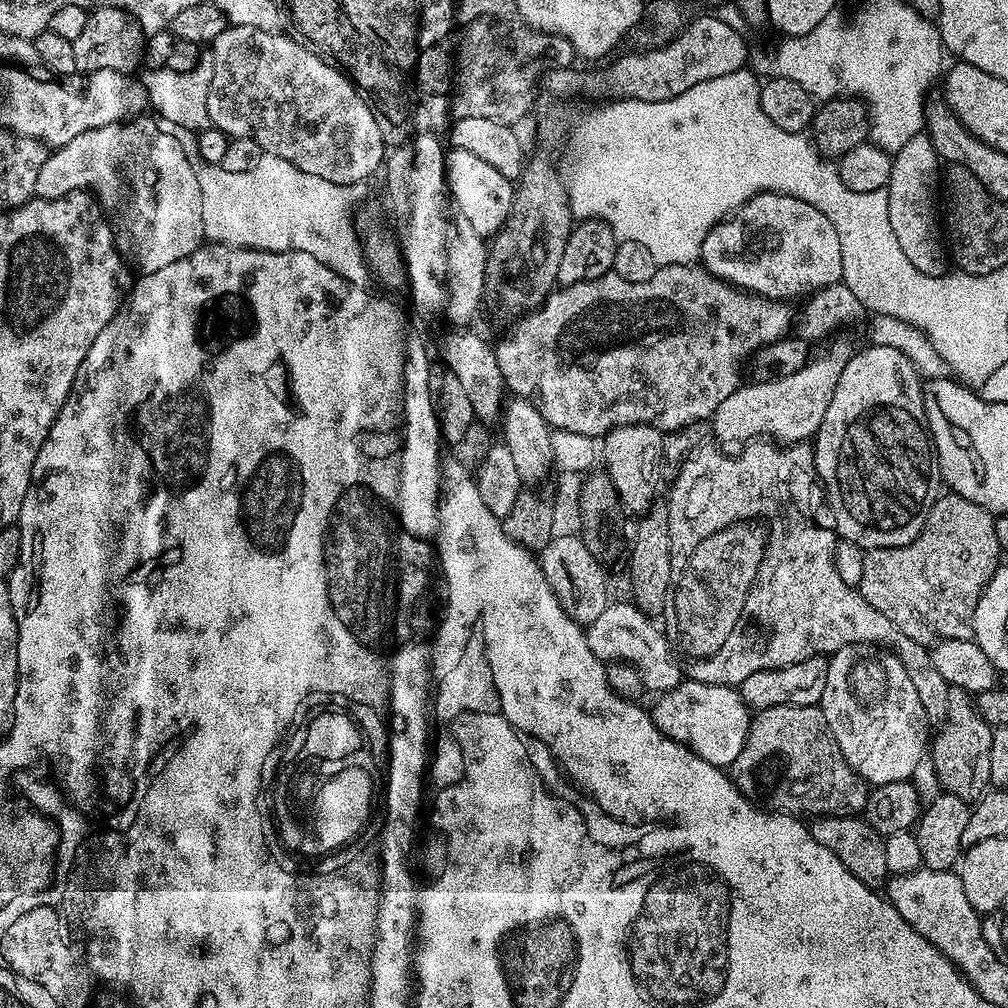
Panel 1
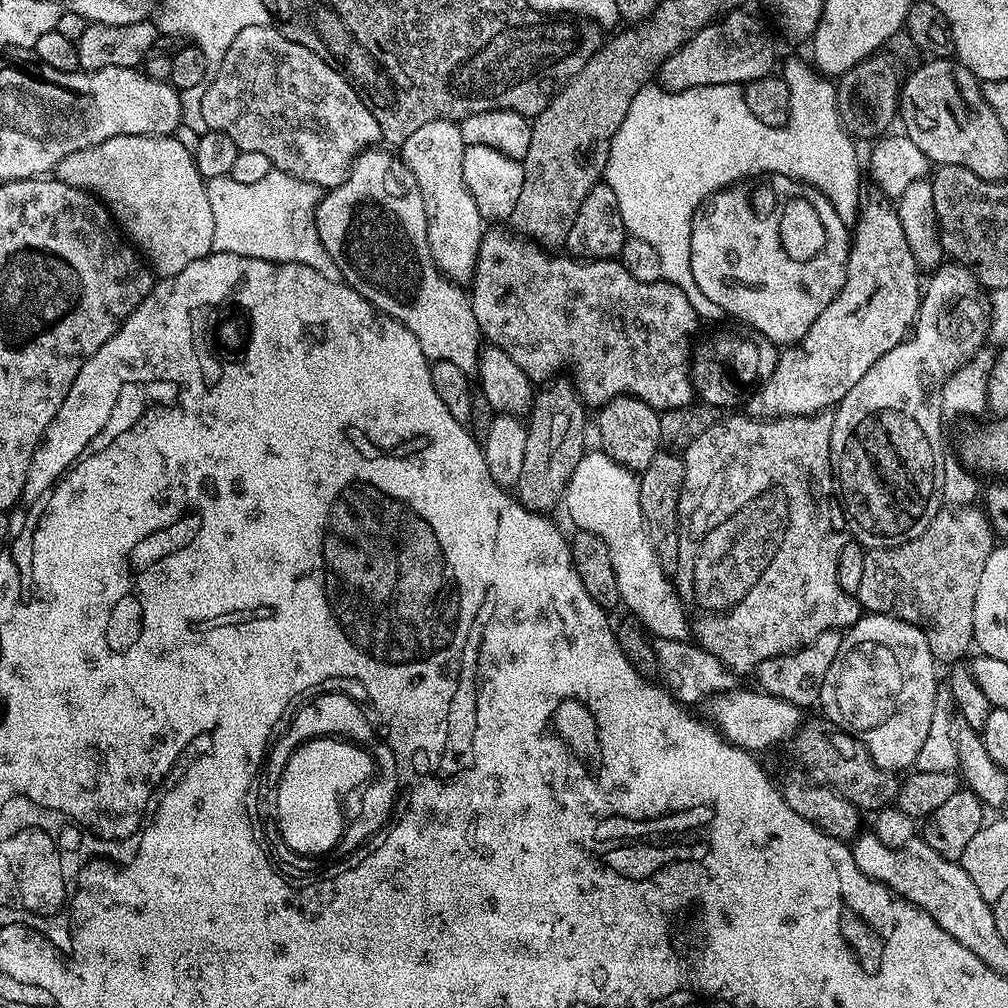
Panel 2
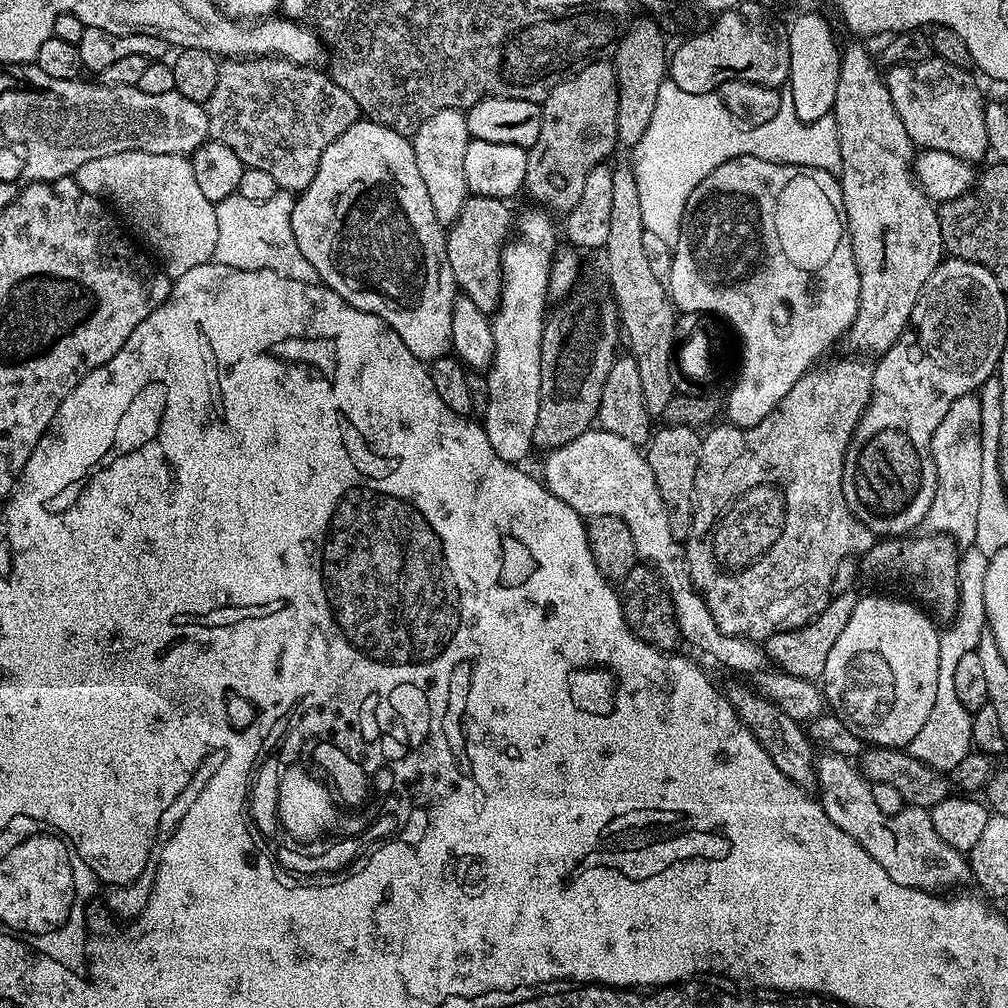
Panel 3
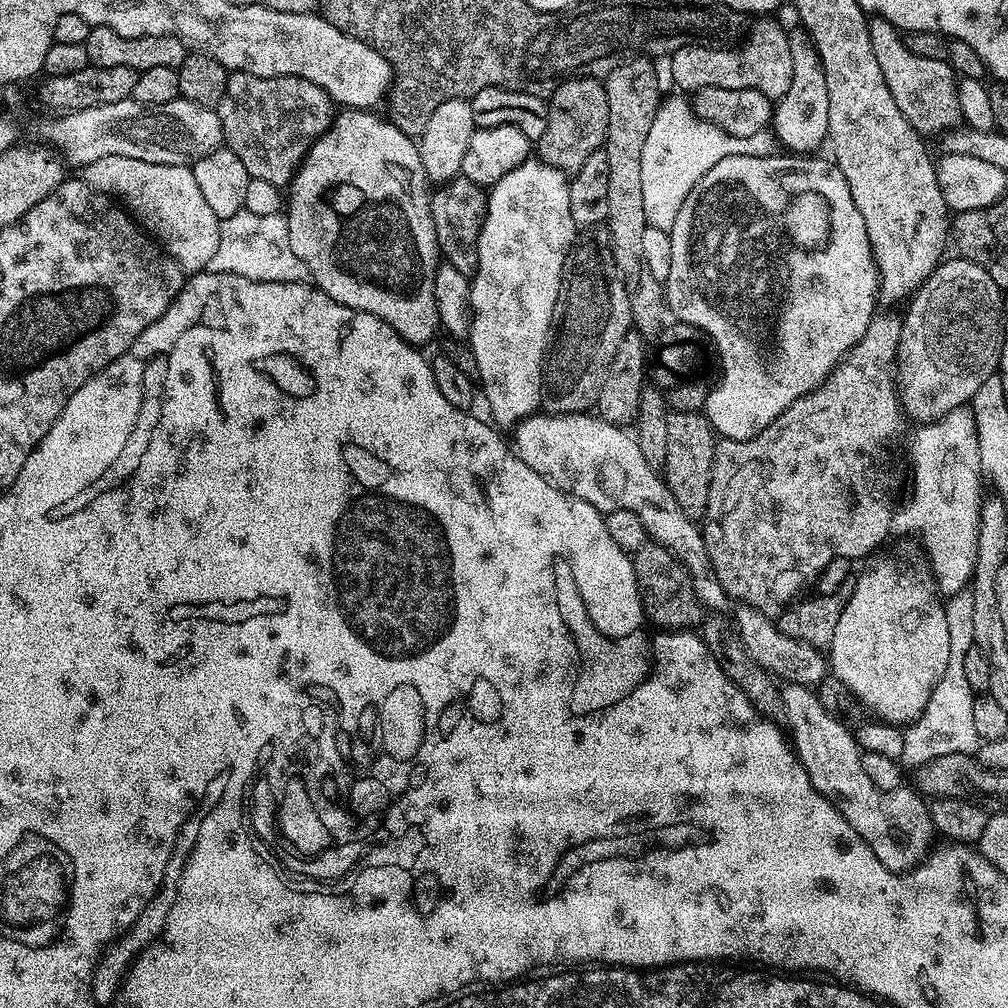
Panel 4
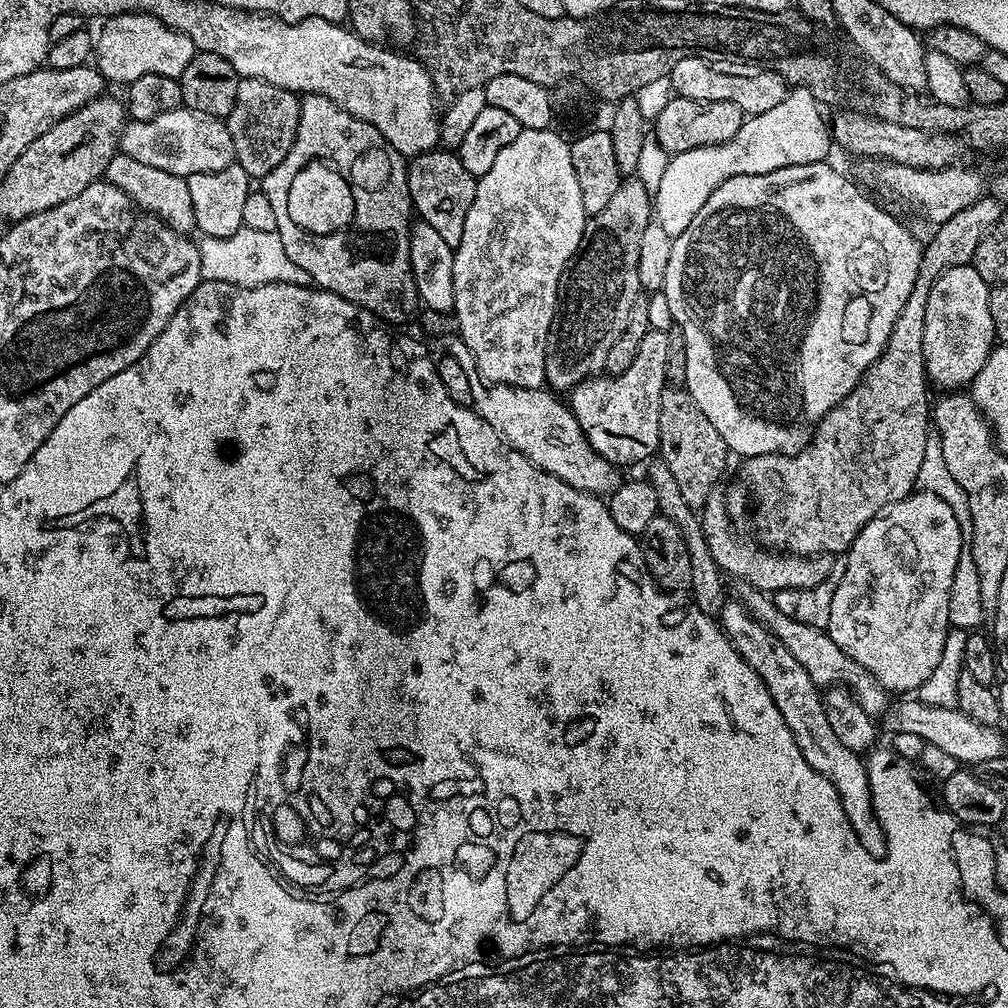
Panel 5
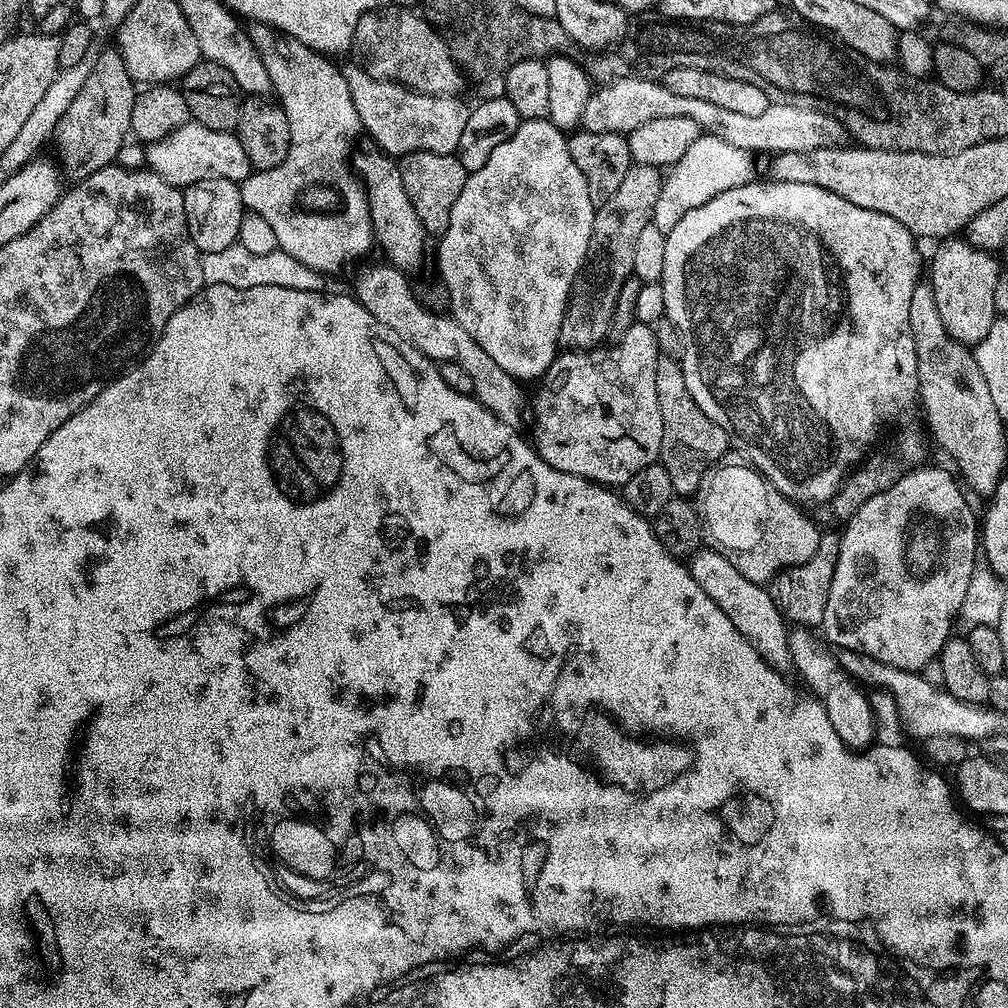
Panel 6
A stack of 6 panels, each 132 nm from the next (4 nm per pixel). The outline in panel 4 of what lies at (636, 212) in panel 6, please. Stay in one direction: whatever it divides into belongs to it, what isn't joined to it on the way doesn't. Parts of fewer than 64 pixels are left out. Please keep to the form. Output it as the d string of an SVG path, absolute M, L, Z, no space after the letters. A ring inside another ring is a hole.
M604 226L583 229L568 251L558 298L554 302L552 331L544 357L544 387L540 394L543 411L559 414L595 409L598 394L602 394L602 382L606 382L606 370L610 370L610 361L618 350L618 342L622 342L622 338L632 327L630 298L624 285L624 276L615 262L611 234Z

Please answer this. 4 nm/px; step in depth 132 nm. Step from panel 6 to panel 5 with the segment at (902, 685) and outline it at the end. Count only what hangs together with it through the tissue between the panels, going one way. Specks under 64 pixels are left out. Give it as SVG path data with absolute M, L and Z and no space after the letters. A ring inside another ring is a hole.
M741 583L739 587L739 599L748 609L749 614L767 626L782 642L782 646L786 646L786 650L790 650L790 654L798 658L801 666L806 666L810 678L816 685L846 688L863 706L868 716L883 717L890 707L890 693L876 681L874 674L870 674L870 670L866 670L866 666L850 658L850 654L846 654L846 650L842 650L842 646L838 646L838 642L834 642L834 638L830 638L825 629L805 626L802 622L794 622L794 618L786 618L786 614L778 610L775 599L769 593L745 583Z

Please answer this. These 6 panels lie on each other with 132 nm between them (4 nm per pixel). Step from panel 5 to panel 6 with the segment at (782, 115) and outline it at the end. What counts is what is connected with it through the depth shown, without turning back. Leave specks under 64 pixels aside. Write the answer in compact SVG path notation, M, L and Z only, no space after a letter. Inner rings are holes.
M702 134L697 140L692 140L690 150L686 150L686 154L682 154L682 158L678 158L678 162L671 165L663 177L658 202L652 211L652 224L658 226L658 230L662 230L667 234L670 230L674 230L674 226L678 226L678 222L686 213L706 202L710 202L710 198L722 194L726 190L734 190L743 184L753 183L755 176L752 175L755 174L756 168L752 165L752 160L753 157L746 154L744 149L732 146L730 142L726 142L717 136Z

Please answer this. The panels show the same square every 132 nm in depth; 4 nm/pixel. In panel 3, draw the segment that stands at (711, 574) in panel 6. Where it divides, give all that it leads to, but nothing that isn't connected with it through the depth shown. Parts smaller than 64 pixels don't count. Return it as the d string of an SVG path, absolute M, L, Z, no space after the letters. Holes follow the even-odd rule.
M825 751L816 762L816 788L818 799L826 810L830 822L838 830L846 830L894 882L907 888L925 890L952 890L970 876L965 853L946 846L938 830L934 830L932 814L926 808L905 806L898 814L884 814L874 806L872 784L849 757L838 752ZM948 888L948 889L940 889Z

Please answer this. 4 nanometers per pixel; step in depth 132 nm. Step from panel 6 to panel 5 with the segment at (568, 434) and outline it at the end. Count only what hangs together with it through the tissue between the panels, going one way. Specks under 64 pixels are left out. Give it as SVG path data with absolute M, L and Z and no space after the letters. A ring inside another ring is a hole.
M648 331L646 338L642 338L642 343L638 346L638 354L634 354L634 362L630 362L630 366L626 366L622 374L593 376L573 388L570 393L570 407L574 418L578 420L578 426L582 426L592 449L611 464L643 465L657 455L660 446L658 406L662 406L662 390L668 384L667 340L667 331Z

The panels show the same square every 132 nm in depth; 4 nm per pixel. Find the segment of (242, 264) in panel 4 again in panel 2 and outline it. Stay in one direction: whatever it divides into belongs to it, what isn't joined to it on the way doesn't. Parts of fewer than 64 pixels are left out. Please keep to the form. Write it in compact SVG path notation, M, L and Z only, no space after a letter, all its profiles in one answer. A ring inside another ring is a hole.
M273 171L262 182L234 182L231 176L207 181L210 210L214 210L213 249L242 254L259 260L275 260L278 264L305 264L331 280L341 279L335 262L326 252L316 225L316 207L322 189L316 184Z

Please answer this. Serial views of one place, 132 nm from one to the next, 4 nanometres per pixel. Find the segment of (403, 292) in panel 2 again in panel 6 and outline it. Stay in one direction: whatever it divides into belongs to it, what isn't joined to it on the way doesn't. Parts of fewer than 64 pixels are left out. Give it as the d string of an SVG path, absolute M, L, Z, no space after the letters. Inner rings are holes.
M253 23L248 28L248 36L262 58L262 66L266 66L271 91L276 91L275 99L286 114L286 122L290 126L290 146L286 150L286 158L278 162L278 166L249 171L247 178L239 181L242 202L247 211L256 212L270 222L274 238L278 238L279 251L290 254L290 258L298 258L302 266L310 266L310 270L315 272L336 272L362 259L374 248L368 193L365 185L354 175L353 165L352 168L348 165L352 143L362 136L350 88L343 71L339 67L336 69L325 53L315 52L290 36L278 35L276 29L268 24Z

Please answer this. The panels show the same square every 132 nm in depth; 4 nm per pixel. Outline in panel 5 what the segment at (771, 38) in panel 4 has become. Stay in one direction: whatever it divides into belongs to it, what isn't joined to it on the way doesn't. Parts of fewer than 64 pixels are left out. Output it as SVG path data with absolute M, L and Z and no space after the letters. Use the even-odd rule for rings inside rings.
M691 56L682 58L682 62L674 62L670 73L673 93L691 100L709 100L710 102L734 102L744 111L745 117L766 114L766 110L774 110L788 97L789 85L784 79L771 70L756 70L753 76L735 76L732 72L724 72L723 67L709 64L707 60Z

